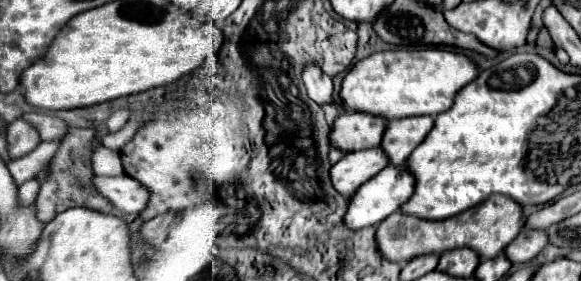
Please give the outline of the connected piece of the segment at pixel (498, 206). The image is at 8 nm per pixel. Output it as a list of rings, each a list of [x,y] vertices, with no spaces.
[[[492,195],[486,203],[444,221],[426,221],[396,211],[378,225],[378,251],[394,263],[408,263],[418,255],[444,253],[458,247],[470,247],[480,255],[480,259],[492,259],[518,237],[524,229],[524,221],[526,217],[522,213],[522,205],[514,203],[514,199],[506,199],[506,195]]]

